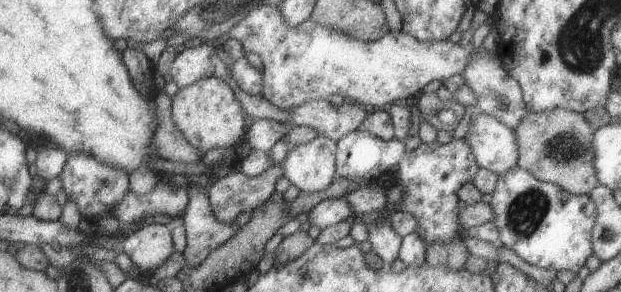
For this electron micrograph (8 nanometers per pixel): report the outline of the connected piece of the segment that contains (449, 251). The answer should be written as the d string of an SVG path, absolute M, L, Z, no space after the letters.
M456 238L452 242L425 244L425 263L431 266L442 266L454 271L464 270L469 253L464 239Z

